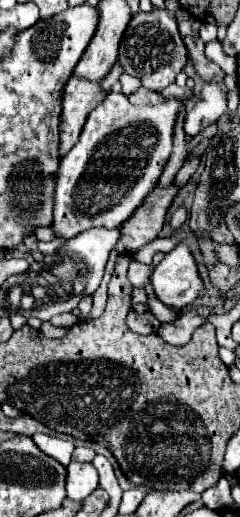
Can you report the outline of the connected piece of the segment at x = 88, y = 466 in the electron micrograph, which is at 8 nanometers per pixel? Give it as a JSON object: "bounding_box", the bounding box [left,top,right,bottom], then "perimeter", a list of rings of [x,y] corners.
{"bounding_box":[66,461,98,501],"perimeter":[[[72,461],[66,467],[66,495],[74,501],[86,499],[98,487],[98,473],[92,463]]]}

